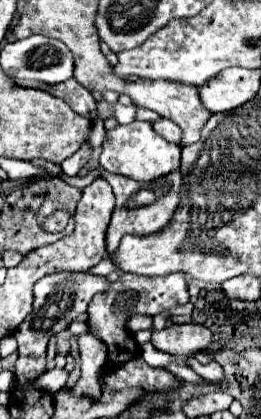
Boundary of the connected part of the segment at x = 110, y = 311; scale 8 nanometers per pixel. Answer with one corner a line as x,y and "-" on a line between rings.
181,272
167,276
137,276
137,274
121,274
107,292
101,292
89,304
89,326
91,334
99,338
109,348
107,366
123,364
139,354
139,344
125,328
125,322
135,314
161,314
163,310
189,302
187,282

